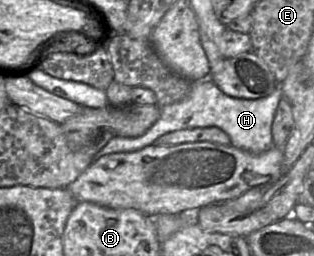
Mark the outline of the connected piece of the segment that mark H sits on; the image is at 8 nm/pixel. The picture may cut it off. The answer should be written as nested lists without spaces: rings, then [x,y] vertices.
[[[211,79],[194,81],[184,99],[160,107],[159,119],[143,135],[134,138],[114,137],[98,152],[94,159],[107,154],[140,150],[153,145],[159,137],[169,132],[212,126],[220,128],[228,134],[232,146],[252,153],[261,153],[273,146],[272,122],[282,97],[282,92],[277,87],[272,94],[263,98],[233,98],[222,92]]]

